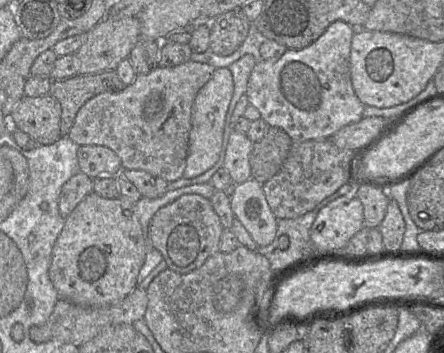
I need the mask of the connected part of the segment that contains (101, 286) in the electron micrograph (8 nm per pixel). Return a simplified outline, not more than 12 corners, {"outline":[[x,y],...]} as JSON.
{"outline":[[89,193],[65,218],[49,277],[87,307],[138,286],[135,203]]}

